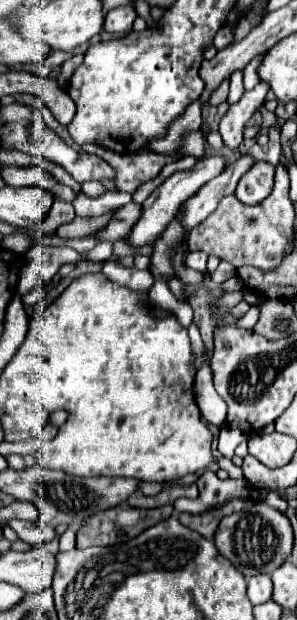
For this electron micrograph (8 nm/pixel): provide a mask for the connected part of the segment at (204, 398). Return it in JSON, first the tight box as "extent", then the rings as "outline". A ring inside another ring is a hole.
{"extent":[195,354,227,428],"outline":[[[205,354],[203,368],[195,374],[195,402],[197,402],[203,418],[209,424],[215,424],[221,428],[225,424],[225,408],[227,406],[215,392],[211,378],[213,376],[211,376],[211,366],[209,366],[209,356]]]}

